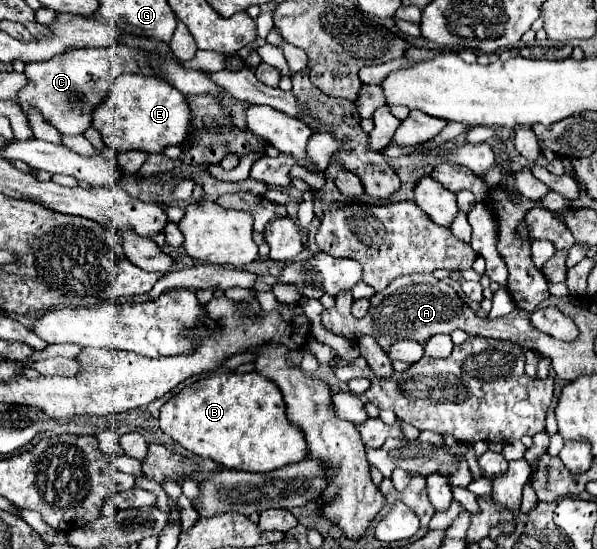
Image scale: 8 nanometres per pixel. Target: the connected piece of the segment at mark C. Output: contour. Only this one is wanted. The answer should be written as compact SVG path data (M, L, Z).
M122 44L108 48L80 48L68 50L64 54L54 56L46 62L26 64L28 84L18 92L16 102L24 114L36 110L48 124L58 128L66 136L84 134L86 128L92 126L94 110L106 100L110 94L110 86L120 74L154 74L148 66L148 56L144 50L128 48Z

